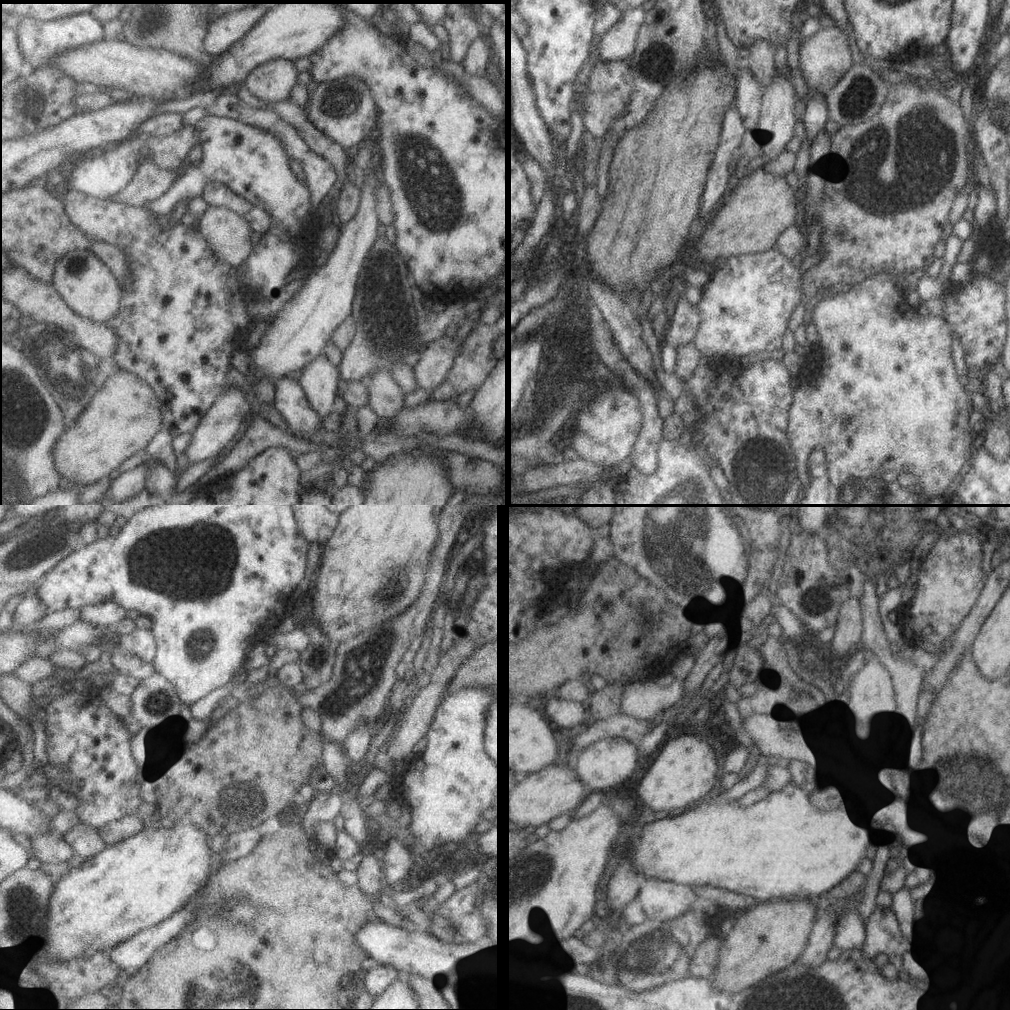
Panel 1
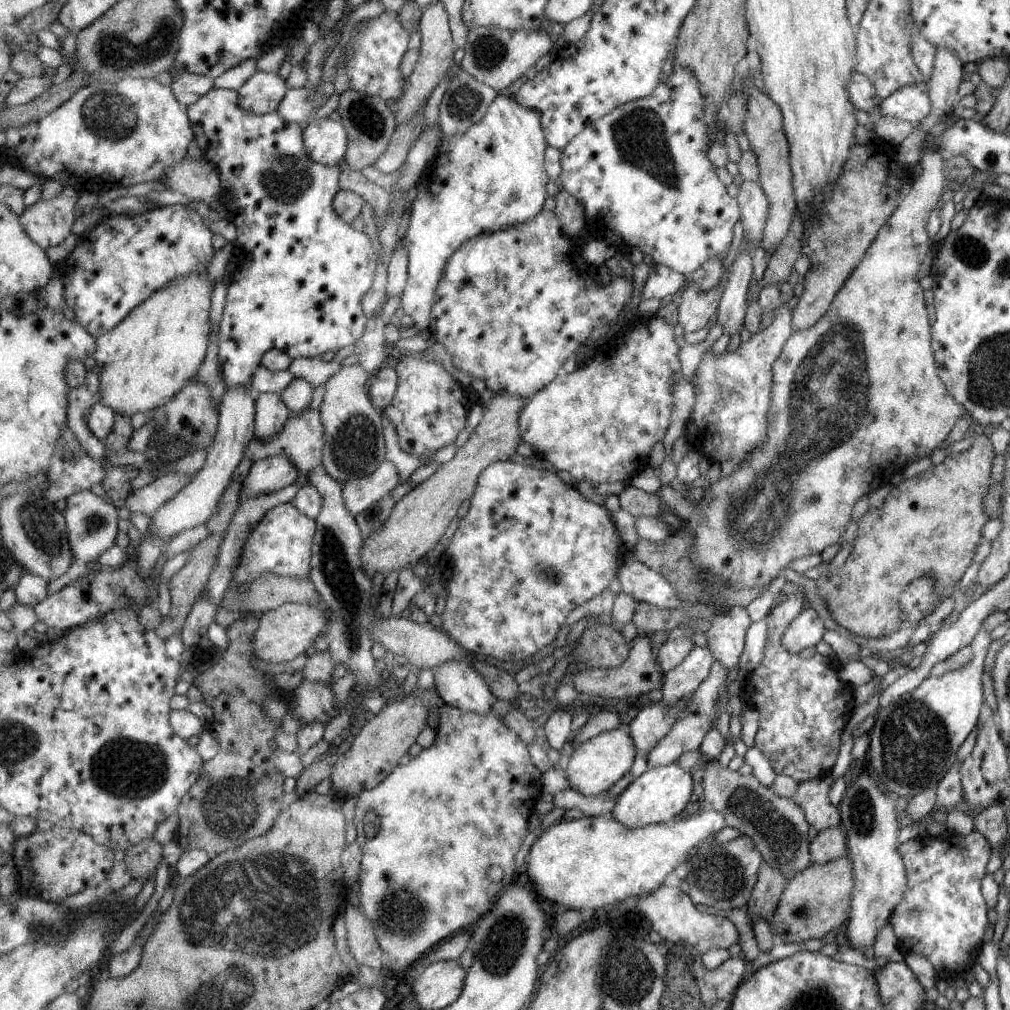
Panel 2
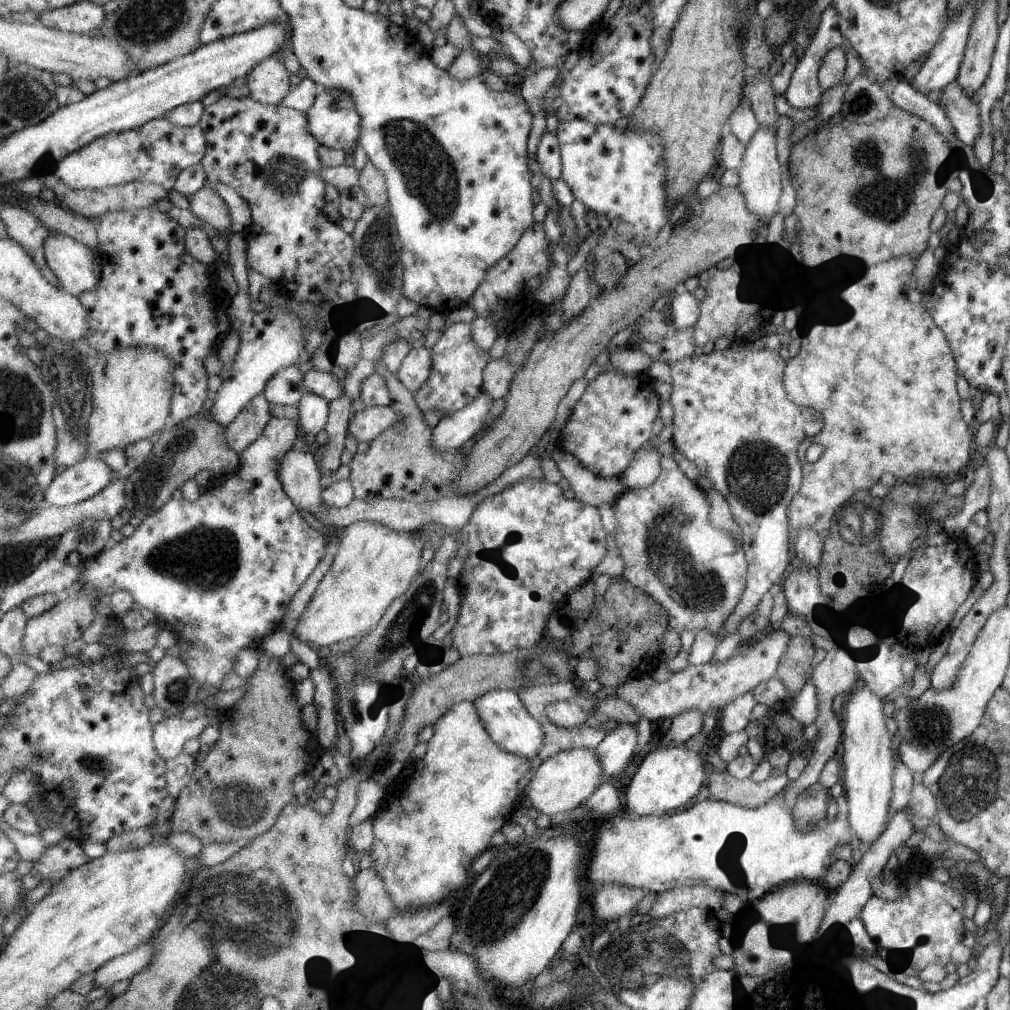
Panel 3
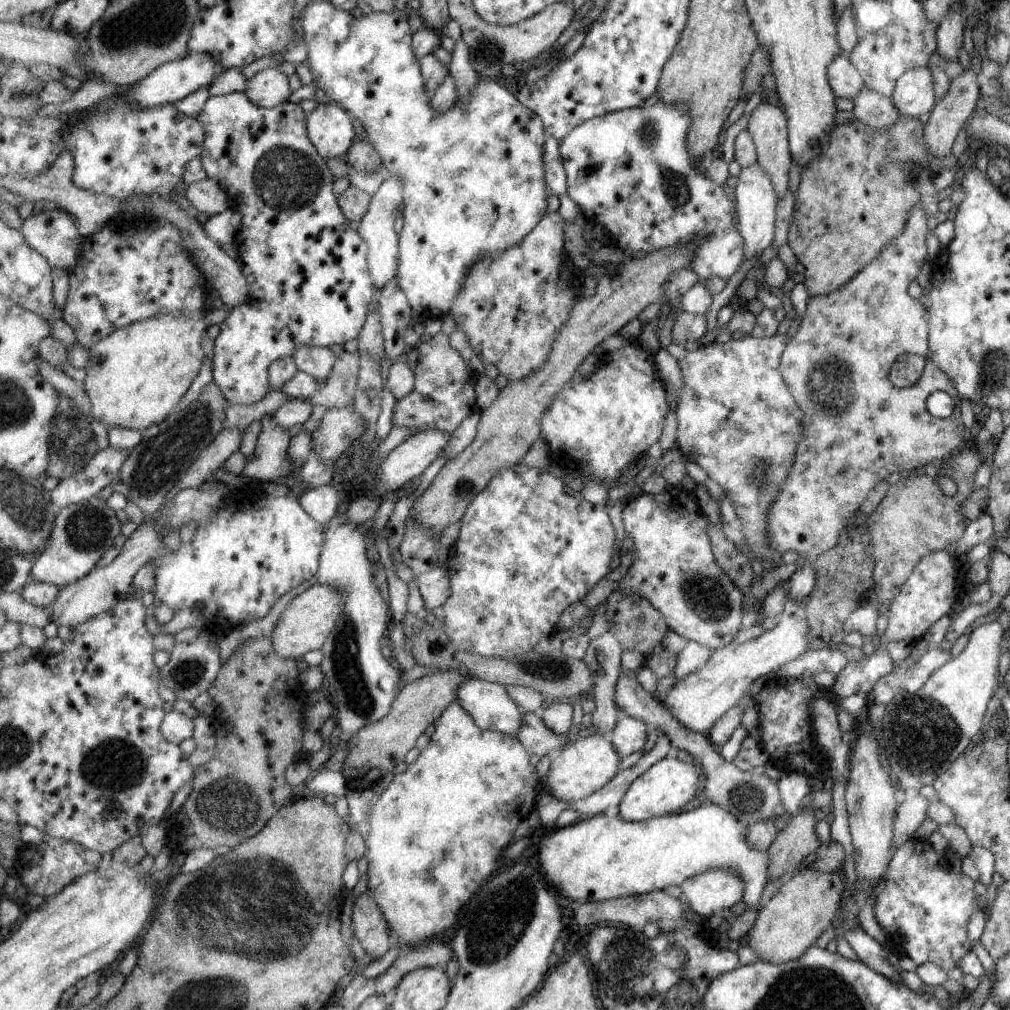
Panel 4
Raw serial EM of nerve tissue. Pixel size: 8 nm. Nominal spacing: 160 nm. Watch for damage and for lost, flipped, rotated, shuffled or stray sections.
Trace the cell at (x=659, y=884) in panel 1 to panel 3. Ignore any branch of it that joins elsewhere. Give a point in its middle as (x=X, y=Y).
(x=666, y=904)

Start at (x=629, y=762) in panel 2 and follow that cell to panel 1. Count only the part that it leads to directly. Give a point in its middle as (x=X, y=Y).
(x=557, y=790)

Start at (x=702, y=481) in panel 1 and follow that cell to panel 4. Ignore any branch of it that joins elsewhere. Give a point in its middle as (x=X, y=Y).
(x=675, y=567)

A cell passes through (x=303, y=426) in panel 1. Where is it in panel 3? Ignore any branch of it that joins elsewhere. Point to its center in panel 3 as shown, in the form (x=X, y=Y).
(x=287, y=387)

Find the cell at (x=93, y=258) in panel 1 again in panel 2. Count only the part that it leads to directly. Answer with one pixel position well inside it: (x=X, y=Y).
(x=49, y=222)

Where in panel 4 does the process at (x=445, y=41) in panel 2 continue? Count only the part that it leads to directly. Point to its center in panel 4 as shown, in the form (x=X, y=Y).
(x=434, y=9)

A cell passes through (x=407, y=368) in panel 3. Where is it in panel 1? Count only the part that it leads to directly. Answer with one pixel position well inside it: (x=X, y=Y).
(x=433, y=366)

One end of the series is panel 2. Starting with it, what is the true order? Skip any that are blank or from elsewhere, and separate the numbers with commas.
2, 4, 3, 1

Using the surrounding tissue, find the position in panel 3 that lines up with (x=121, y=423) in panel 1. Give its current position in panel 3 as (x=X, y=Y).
(x=119, y=419)

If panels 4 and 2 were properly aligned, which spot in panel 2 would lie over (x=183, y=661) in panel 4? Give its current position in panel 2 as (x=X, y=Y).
(x=183, y=661)

